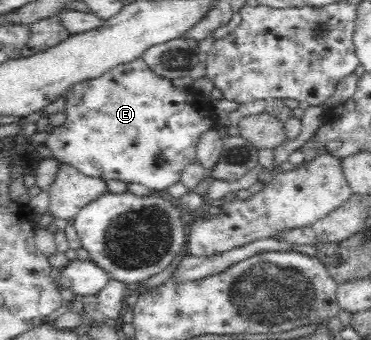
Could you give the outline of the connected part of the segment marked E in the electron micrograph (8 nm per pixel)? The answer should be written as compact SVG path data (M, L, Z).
M141 57L134 59L134 61L129 61L128 63L115 65L112 69L107 69L106 73L102 73L102 75L99 75L98 77L71 85L66 91L61 93L60 97L62 97L63 103L62 115L65 117L64 123L56 129L51 129L51 133L44 144L51 150L52 157L73 165L78 171L81 171L86 175L99 177L104 181L116 179L116 181L124 181L126 184L140 183L140 185L152 189L153 192L162 191L162 189L168 189L168 187L176 185L181 177L182 171L189 165L195 163L197 159L198 142L206 135L206 133L212 133L216 129L216 110L209 103L207 97L203 96L198 90L193 89L192 87L184 89L176 87L172 82L172 79L160 77L157 73L154 73Z

